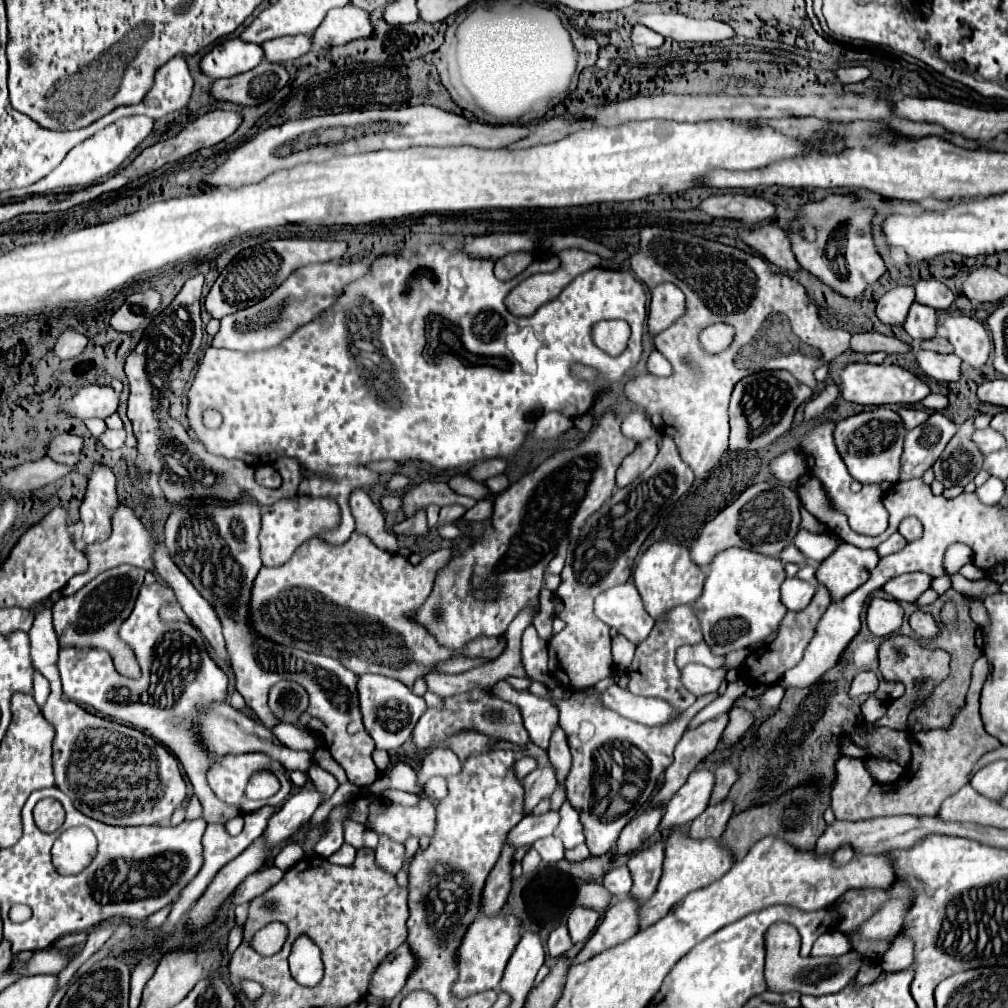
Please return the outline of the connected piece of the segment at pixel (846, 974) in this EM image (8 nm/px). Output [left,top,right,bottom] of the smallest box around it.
[764,924,862,996]

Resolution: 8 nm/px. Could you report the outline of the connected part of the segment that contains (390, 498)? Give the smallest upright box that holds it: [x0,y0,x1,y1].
[380,494,402,512]

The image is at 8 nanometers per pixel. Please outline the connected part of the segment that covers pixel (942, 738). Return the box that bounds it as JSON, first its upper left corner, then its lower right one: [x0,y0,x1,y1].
[832,656,1000,820]

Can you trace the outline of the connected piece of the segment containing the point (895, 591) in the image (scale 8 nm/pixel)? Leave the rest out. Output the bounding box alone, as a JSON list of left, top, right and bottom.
[884,572,934,602]

